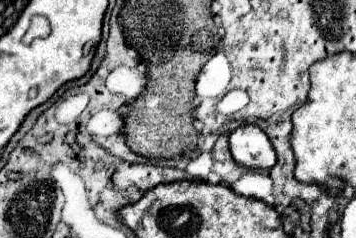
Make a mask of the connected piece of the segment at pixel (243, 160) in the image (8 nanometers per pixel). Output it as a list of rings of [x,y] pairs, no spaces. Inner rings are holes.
[[[243,125],[229,133],[229,149],[237,165],[247,169],[271,169],[277,161],[267,135],[255,125]]]

